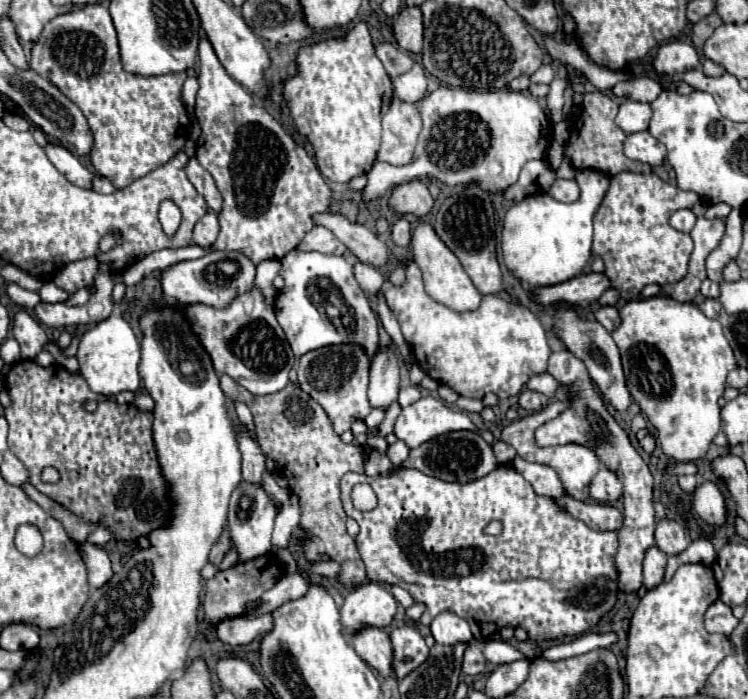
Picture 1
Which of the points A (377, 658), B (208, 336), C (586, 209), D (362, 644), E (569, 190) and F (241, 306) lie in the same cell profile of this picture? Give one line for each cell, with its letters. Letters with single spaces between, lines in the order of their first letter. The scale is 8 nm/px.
A D
B F
C
E

